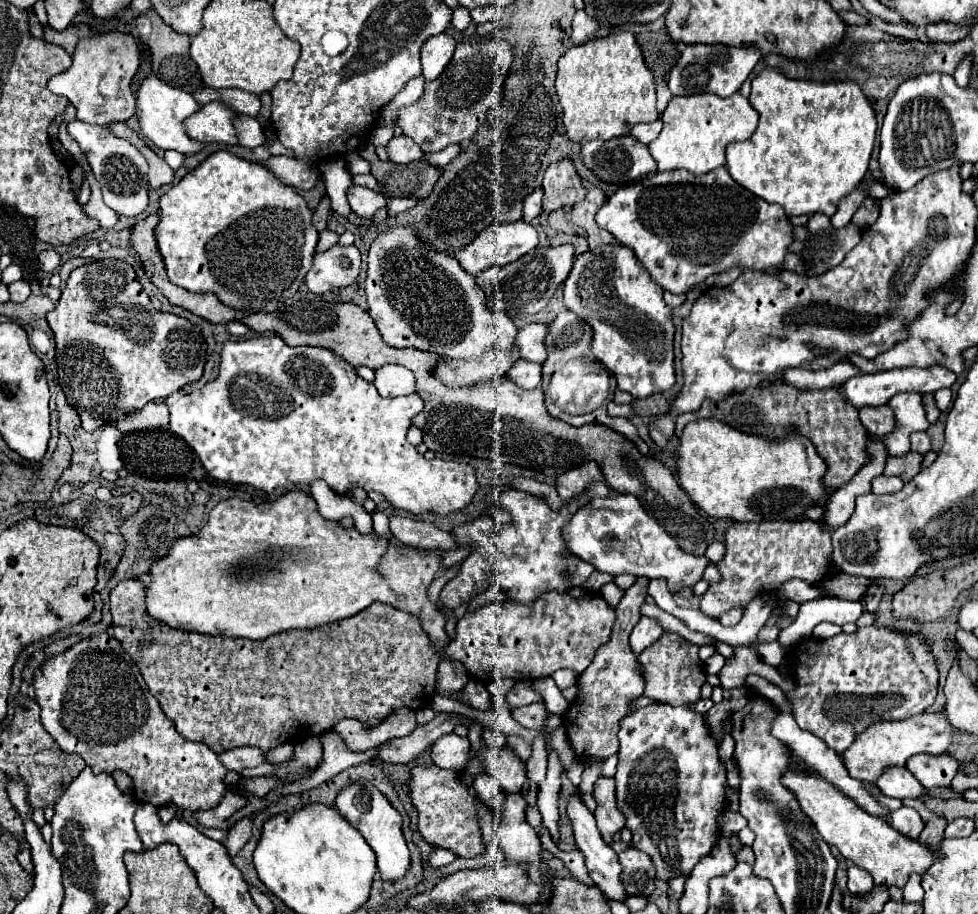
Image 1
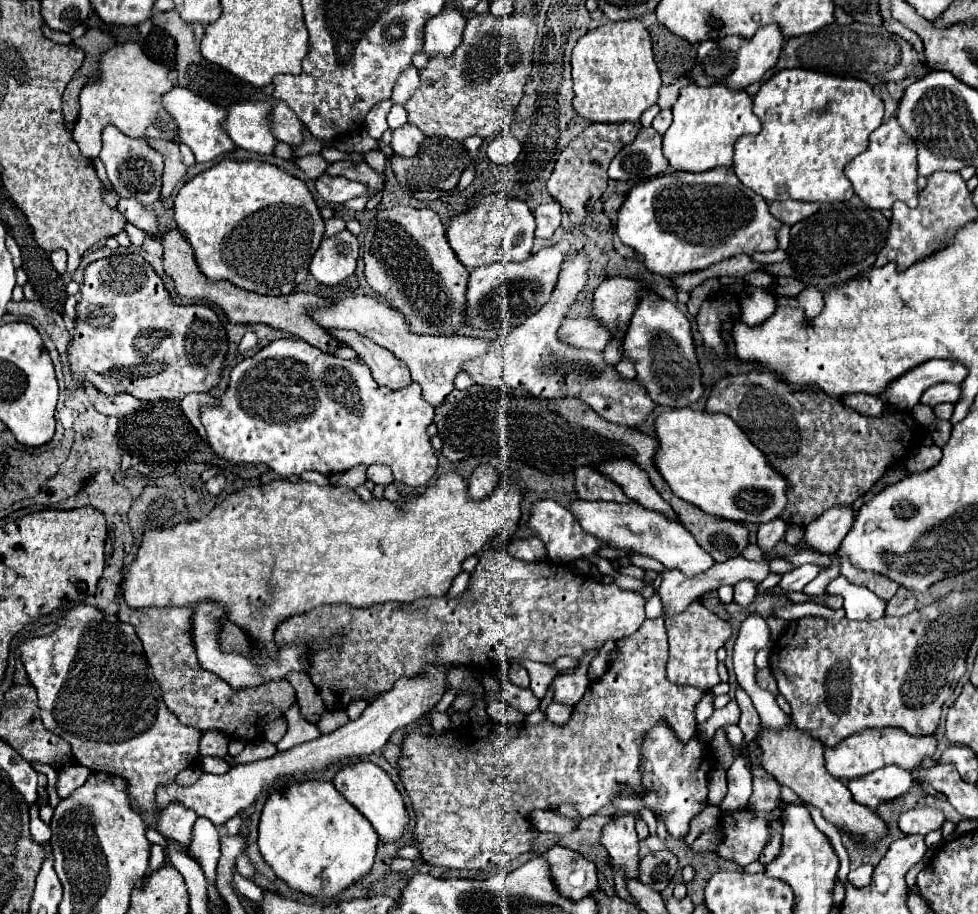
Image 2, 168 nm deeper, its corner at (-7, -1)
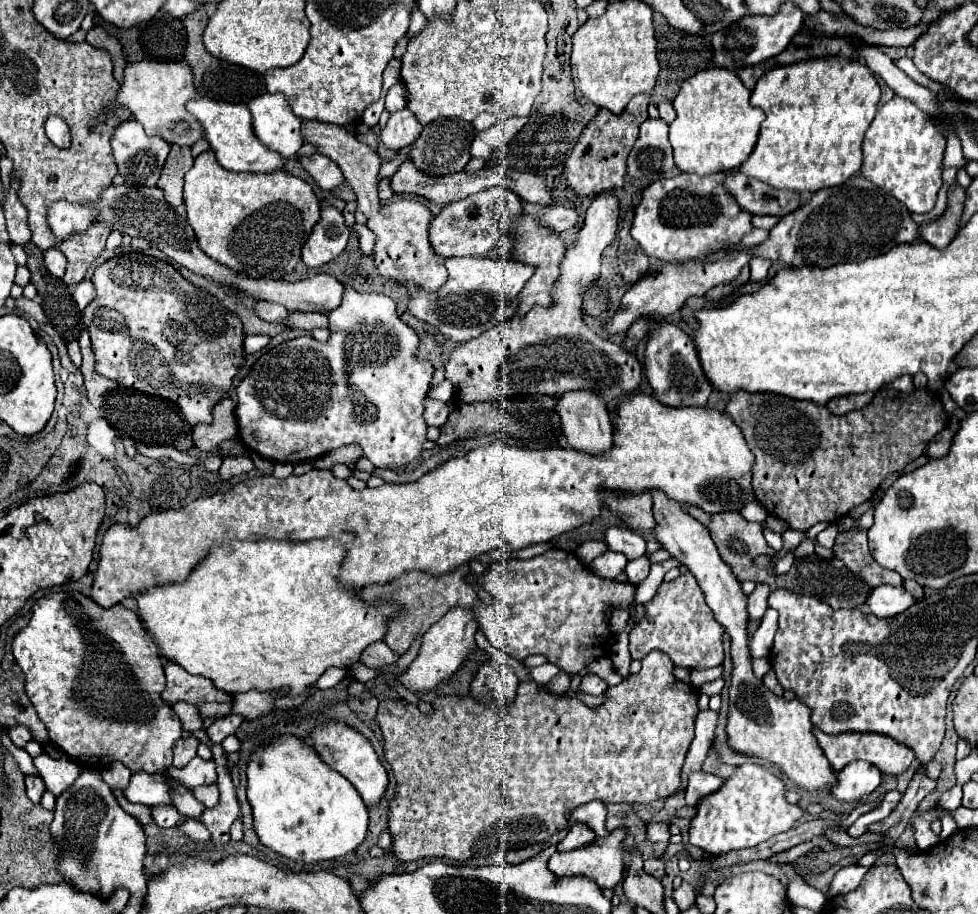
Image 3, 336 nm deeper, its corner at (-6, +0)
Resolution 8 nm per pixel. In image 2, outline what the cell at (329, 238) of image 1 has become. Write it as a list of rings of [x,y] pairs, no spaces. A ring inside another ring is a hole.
[[[333,217],[325,221],[324,238],[331,237],[346,228],[346,222],[339,217]]]

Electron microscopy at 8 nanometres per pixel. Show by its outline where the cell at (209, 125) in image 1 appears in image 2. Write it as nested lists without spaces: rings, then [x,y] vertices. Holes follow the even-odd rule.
[[[263,102],[231,104],[227,108],[227,120],[223,120],[223,128],[239,148],[271,154],[277,140],[267,126],[269,110],[271,108]]]

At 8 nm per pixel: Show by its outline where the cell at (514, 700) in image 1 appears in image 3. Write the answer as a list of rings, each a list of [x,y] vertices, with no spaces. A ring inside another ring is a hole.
[[[584,677],[580,683],[580,689],[588,695],[602,695],[608,689],[608,683],[600,677]]]

